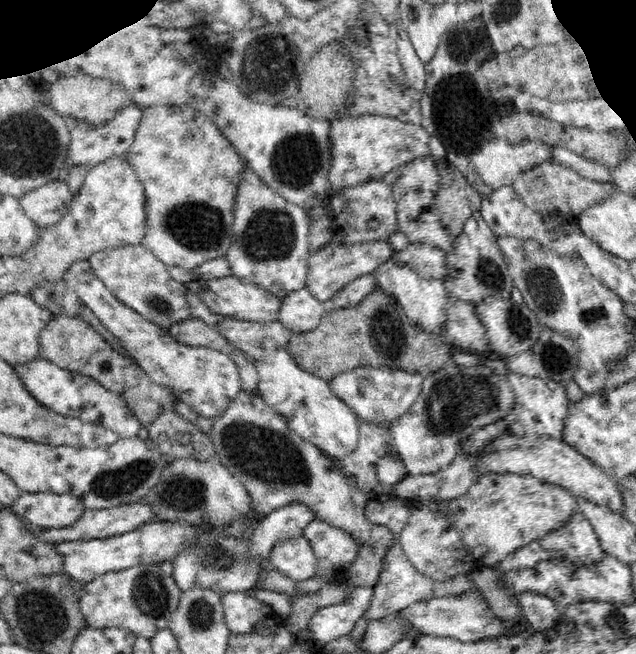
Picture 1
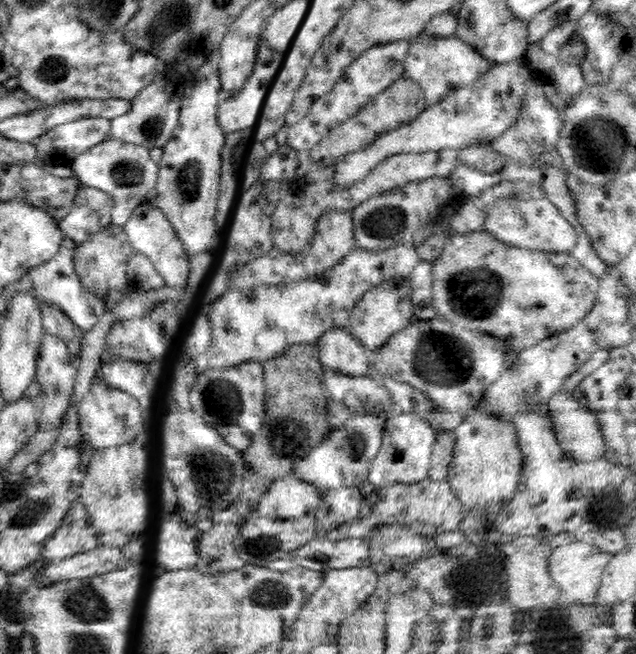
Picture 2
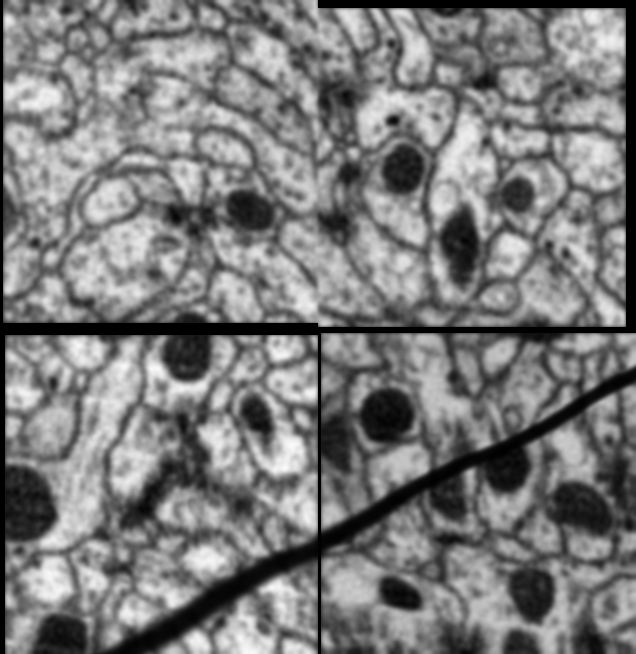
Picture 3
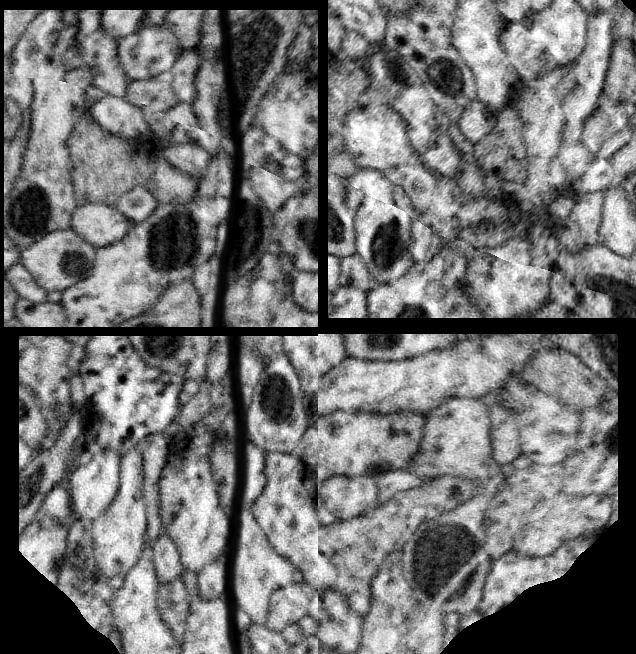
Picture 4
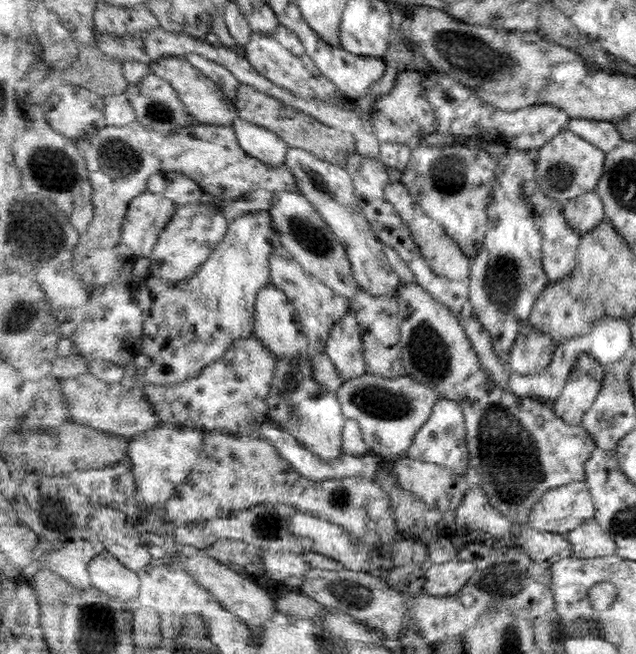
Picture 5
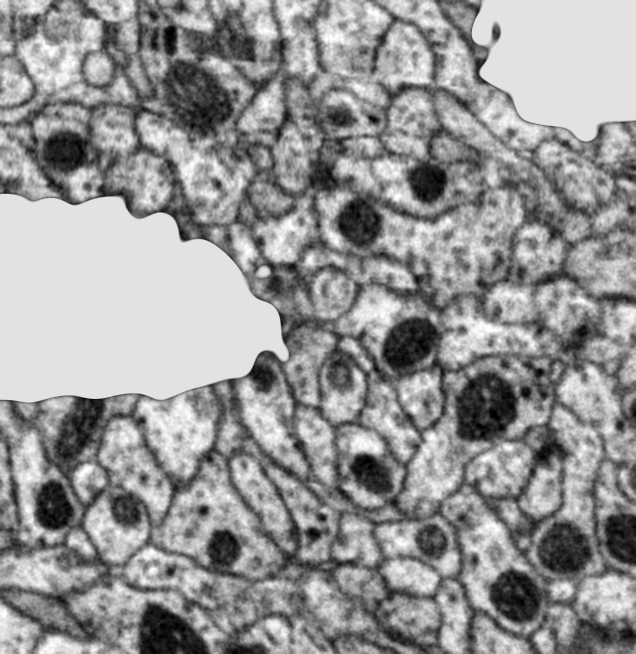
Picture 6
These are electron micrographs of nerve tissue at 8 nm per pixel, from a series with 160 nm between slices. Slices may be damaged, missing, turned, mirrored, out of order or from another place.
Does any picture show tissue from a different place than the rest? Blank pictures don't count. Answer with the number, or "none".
none

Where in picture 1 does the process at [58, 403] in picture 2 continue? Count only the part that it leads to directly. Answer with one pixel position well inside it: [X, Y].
[380, 637]

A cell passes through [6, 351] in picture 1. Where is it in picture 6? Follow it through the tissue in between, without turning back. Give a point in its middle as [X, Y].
[500, 649]

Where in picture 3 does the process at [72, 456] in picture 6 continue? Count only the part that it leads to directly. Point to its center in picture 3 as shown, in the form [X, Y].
[550, 298]

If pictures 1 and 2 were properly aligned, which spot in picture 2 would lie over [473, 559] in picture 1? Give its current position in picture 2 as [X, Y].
[96, 449]

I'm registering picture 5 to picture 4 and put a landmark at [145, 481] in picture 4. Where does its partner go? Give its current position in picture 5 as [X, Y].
[337, 68]

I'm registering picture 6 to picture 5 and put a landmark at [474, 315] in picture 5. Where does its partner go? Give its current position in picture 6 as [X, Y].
[216, 404]

